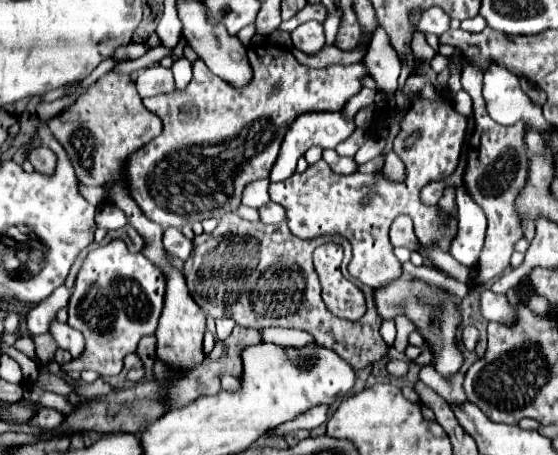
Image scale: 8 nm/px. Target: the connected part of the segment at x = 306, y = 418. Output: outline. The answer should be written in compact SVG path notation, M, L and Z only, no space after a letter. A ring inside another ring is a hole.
M321 405L321 407L317 407L317 409L313 409L313 411L309 411L309 413L301 415L301 417L297 417L297 419L289 421L289 423L279 425L279 427L273 429L271 433L275 433L275 435L285 435L285 433L297 429L312 430L325 421L325 413L327 413L327 407ZM319 415L321 415L321 417L319 417Z

